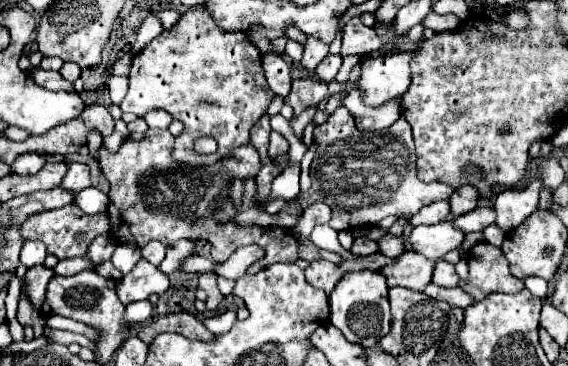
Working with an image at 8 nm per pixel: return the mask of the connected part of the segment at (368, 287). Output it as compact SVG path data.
M356 271L344 275L338 289L330 295L330 323L344 333L344 337L362 347L372 347L390 331L390 301L386 277L378 271Z

